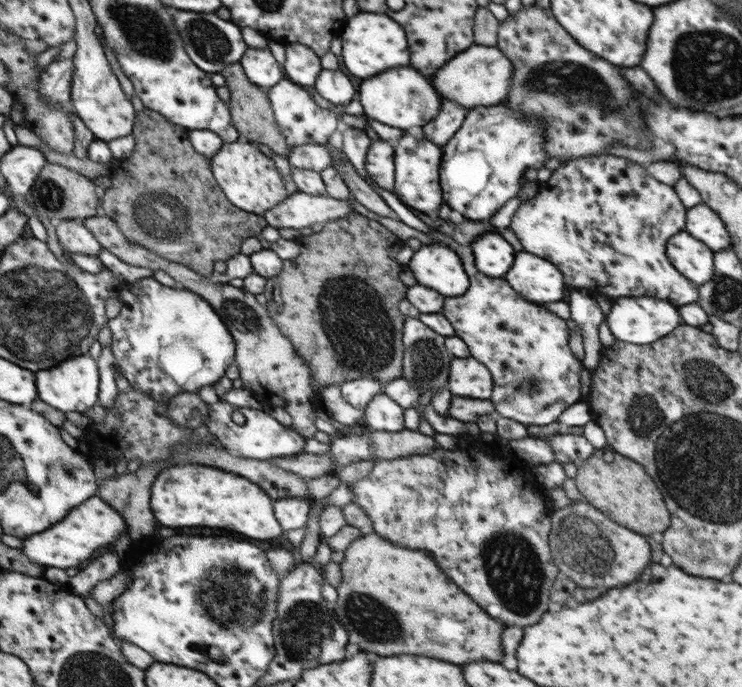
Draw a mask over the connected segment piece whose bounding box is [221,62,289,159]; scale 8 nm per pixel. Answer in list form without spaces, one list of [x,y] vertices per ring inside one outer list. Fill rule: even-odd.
[[[239,62],[226,66],[224,70],[221,70],[221,74],[225,78],[224,86],[229,88],[231,94],[229,106],[231,118],[240,138],[245,138],[248,142],[264,144],[286,159],[289,155],[288,147],[276,123],[270,92],[252,84]]]

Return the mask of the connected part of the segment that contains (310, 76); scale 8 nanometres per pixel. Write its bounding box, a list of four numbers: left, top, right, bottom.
[284,43,322,89]

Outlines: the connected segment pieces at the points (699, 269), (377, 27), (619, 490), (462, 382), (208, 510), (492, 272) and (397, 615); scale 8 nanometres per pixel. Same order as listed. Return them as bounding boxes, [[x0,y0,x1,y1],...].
[[666,232,715,286],[342,11,411,79],[574,448,670,534],[447,357,494,400],[151,464,284,540],[472,234,514,276],[333,533,504,664]]

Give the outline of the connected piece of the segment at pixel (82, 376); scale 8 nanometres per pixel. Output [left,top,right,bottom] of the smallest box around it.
[38,353,98,414]

